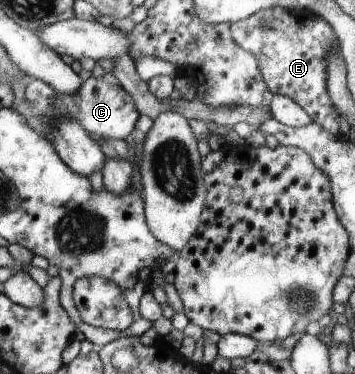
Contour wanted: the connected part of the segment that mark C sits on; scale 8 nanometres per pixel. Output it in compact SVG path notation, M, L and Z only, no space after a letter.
M113 72L104 73L98 78L87 78L73 96L57 94L54 106L55 119L70 117L81 122L96 142L100 139L128 139L130 134L135 134L135 124L141 115L135 107L133 98L120 86Z

